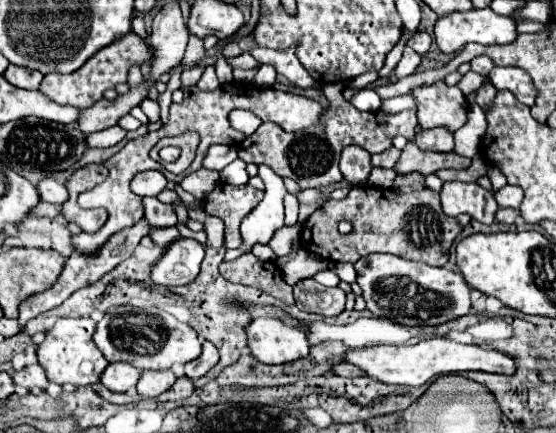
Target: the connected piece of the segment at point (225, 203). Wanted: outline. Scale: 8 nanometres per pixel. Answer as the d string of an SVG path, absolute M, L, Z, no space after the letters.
M219 183L204 201L204 210L220 218L225 225L224 241L226 248L240 246L240 222L258 206L264 198L264 190L244 186Z

